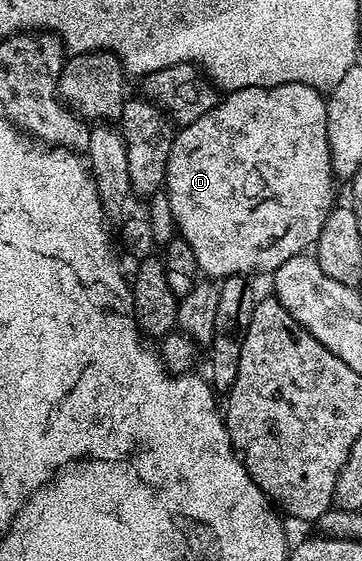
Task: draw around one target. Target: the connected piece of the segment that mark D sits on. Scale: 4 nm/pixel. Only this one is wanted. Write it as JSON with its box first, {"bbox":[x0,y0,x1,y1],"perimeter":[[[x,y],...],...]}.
{"bbox":[163,83,334,279],"perimeter":[[[286,83],[278,87],[246,87],[245,89],[233,89],[227,95],[221,96],[212,109],[206,110],[200,118],[195,119],[189,125],[183,126],[173,136],[172,150],[166,163],[166,175],[163,188],[170,201],[170,211],[174,213],[174,223],[178,237],[185,240],[194,251],[196,268],[205,278],[223,279],[226,277],[239,277],[248,273],[271,274],[286,259],[299,257],[307,247],[315,246],[319,239],[319,233],[327,221],[328,214],[334,208],[332,201],[332,160],[330,159],[330,147],[326,135],[326,97],[321,90],[314,87],[306,87],[302,83]]]}

